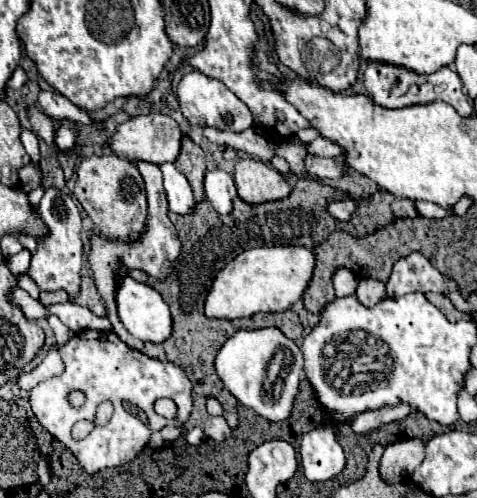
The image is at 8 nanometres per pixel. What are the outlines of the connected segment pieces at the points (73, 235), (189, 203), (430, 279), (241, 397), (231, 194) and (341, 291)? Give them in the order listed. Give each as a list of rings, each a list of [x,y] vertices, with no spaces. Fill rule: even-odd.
[[[46,187],[38,213],[48,229],[48,235],[38,237],[38,245],[36,251],[32,253],[28,275],[38,285],[40,291],[66,291],[70,301],[74,301],[76,295],[80,293],[80,271],[84,259],[80,211],[68,193],[54,187]]]
[[[162,163],[160,169],[164,173],[164,189],[168,195],[170,211],[180,213],[180,215],[190,213],[192,207],[196,205],[196,201],[194,201],[188,179],[180,171],[176,171],[176,167],[172,163]]]
[[[410,253],[406,257],[400,257],[394,263],[390,275],[390,297],[400,297],[416,291],[420,293],[440,291],[440,293],[448,293],[452,301],[460,299],[454,281],[442,277],[422,253]]]
[[[262,327],[262,329],[240,329],[236,331],[220,349],[216,357],[216,373],[222,379],[224,387],[246,407],[254,409],[258,415],[270,419],[270,421],[284,421],[290,417],[294,399],[298,395],[298,385],[300,385],[300,375],[304,367],[304,357],[300,347],[288,339],[278,327]]]
[[[216,169],[206,173],[206,199],[214,205],[218,213],[230,213],[232,211],[232,199],[236,197],[236,185],[230,173]]]
[[[338,269],[334,273],[334,289],[336,289],[338,297],[354,293],[356,285],[358,285],[358,277],[350,269]]]

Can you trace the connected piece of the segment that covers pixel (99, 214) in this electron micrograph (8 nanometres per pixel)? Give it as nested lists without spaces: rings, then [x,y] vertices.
[[[104,153],[100,157],[84,157],[76,169],[76,187],[74,197],[80,201],[88,217],[100,229],[100,235],[114,241],[128,241],[128,237],[140,233],[146,223],[146,191],[140,171],[134,163],[114,153]]]

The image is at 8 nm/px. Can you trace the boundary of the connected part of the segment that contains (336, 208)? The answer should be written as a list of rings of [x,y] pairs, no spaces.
[[[354,199],[334,201],[334,203],[330,203],[330,205],[328,205],[328,213],[330,213],[330,215],[334,215],[336,219],[340,219],[340,221],[348,221],[348,219],[352,217],[352,213],[354,213],[356,205],[358,205],[358,199],[356,199],[356,201],[354,201]]]

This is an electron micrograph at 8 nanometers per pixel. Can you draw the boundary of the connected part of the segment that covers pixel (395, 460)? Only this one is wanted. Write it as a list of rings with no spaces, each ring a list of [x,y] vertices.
[[[404,439],[386,445],[380,459],[380,475],[386,481],[400,481],[400,477],[412,477],[412,469],[424,459],[426,443],[422,439]]]

